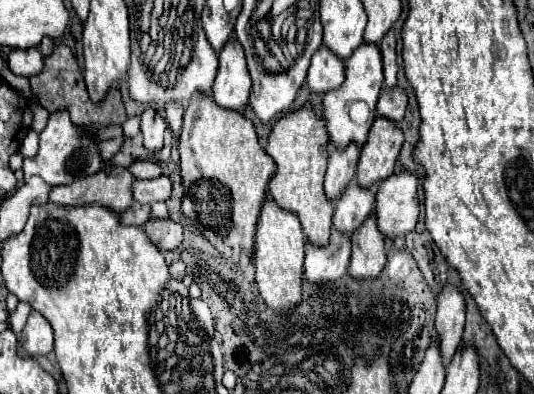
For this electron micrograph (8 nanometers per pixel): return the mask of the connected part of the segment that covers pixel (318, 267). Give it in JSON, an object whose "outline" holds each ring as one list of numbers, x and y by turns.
{"outline":[[332,226,330,242,326,246,306,244,304,272,310,282,328,282,342,278,350,264,350,236]]}

